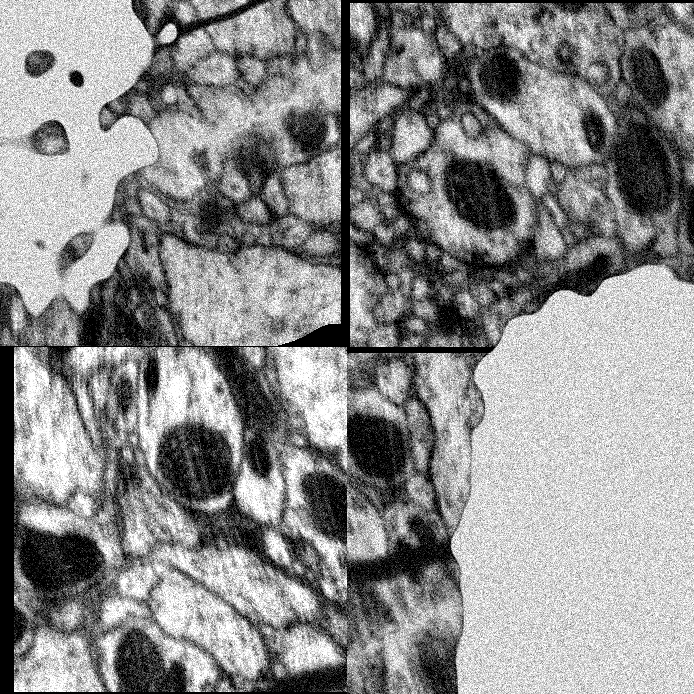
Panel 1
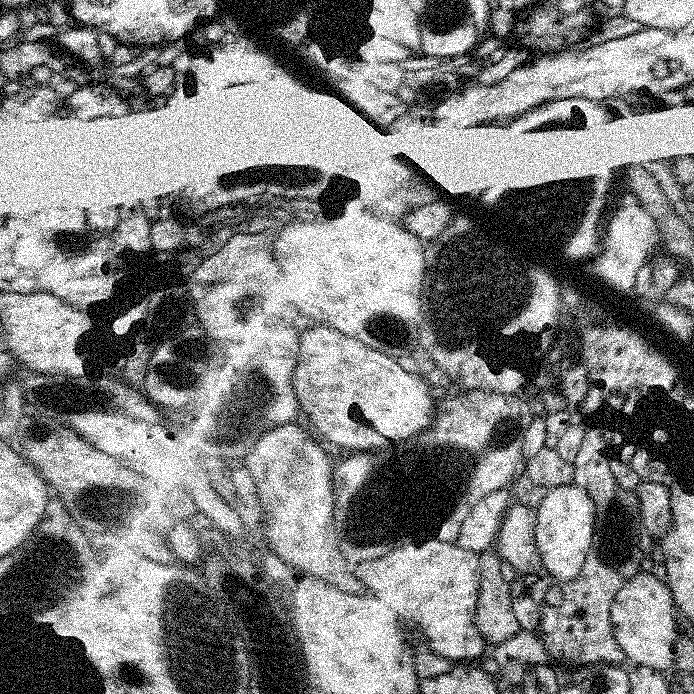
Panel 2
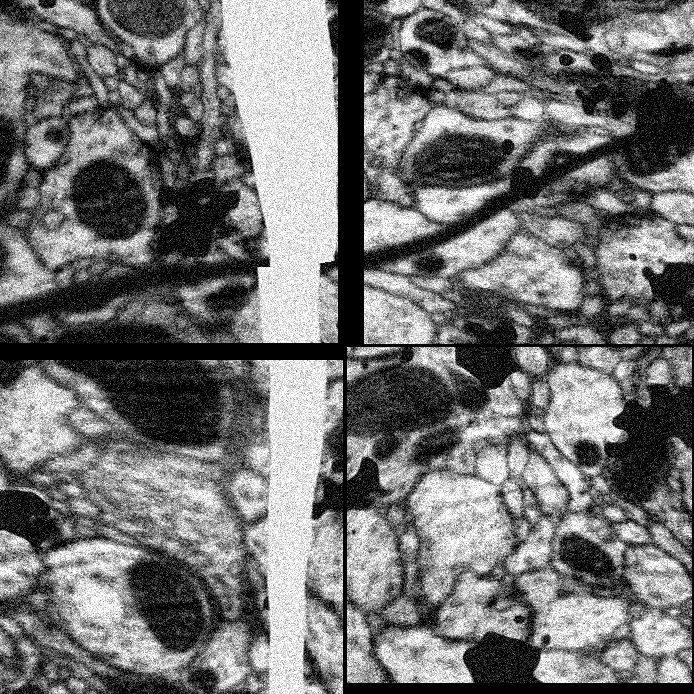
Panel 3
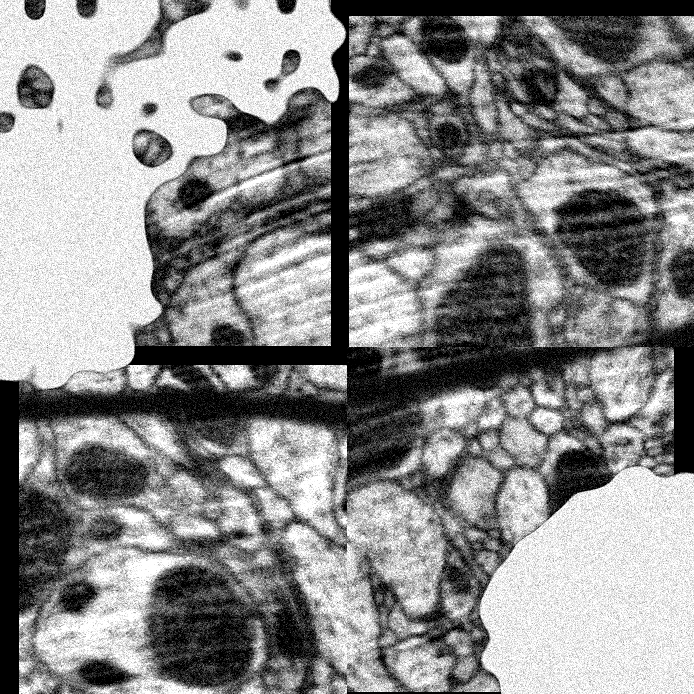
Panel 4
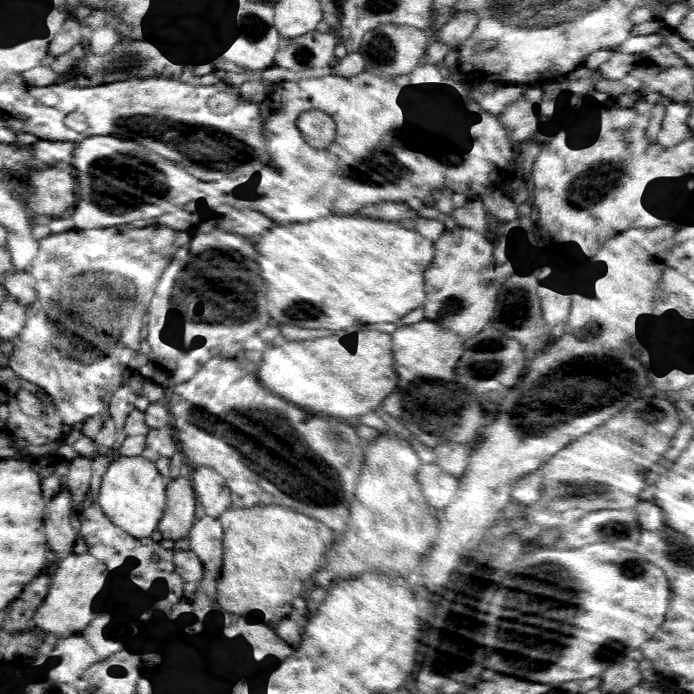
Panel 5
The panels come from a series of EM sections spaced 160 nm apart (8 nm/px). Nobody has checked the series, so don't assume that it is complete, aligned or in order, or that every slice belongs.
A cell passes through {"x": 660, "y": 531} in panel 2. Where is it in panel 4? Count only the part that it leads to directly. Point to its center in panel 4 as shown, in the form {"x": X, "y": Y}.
{"x": 622, "y": 446}

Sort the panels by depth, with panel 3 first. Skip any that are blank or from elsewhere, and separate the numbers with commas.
3, 1, 5, 2, 4

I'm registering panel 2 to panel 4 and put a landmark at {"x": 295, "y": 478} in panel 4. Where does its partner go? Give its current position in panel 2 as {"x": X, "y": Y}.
{"x": 295, "y": 507}

